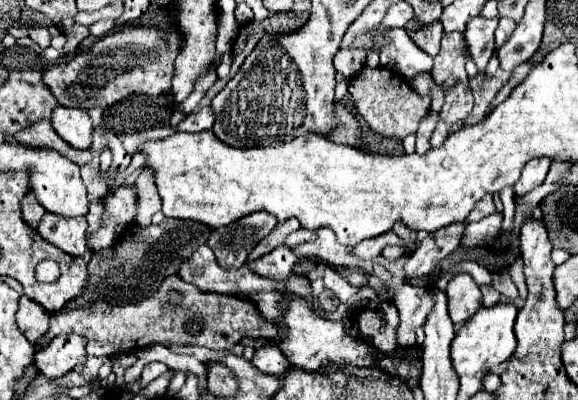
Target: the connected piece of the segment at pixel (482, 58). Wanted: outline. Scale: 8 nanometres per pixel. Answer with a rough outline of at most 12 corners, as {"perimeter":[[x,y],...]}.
{"perimeter":[[475,17],[465,39],[479,71],[495,51],[497,19]]}

